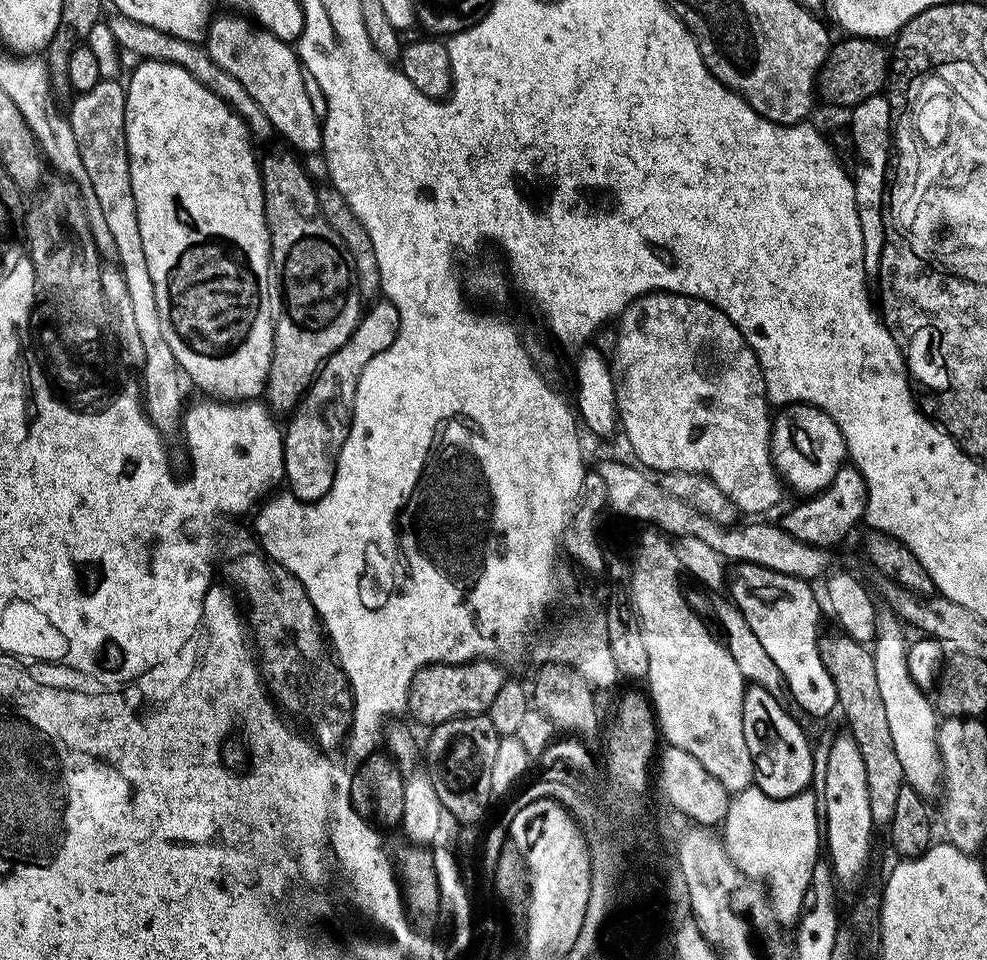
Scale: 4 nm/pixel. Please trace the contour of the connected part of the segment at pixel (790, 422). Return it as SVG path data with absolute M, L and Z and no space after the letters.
M794 404L781 412L784 413L777 415L772 425L772 461L776 464L783 483L791 491L793 488L794 491L801 492L801 497L815 498L827 491L836 481L841 468L845 467L848 448L844 445L842 430L838 430L836 423L821 408L811 408L808 404Z

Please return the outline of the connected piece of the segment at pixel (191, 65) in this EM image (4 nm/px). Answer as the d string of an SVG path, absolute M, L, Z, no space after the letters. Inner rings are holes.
M119 14L113 15L113 17L108 22L111 33L114 34L115 40L125 53L130 52L132 55L138 56L137 59L143 61L162 61L186 70L186 74L190 74L190 78L202 82L202 86L206 86L206 90L210 90L215 96L222 98L222 102L226 102L226 106L230 106L236 111L248 125L249 133L257 141L268 140L277 135L275 126L271 124L265 111L262 110L261 106L258 106L245 86L242 86L242 83L238 82L233 75L222 70L222 67L214 62L206 47L196 42L176 39L172 35L162 34L161 31L154 30L153 27L143 26L141 23L134 22L133 19L128 19Z

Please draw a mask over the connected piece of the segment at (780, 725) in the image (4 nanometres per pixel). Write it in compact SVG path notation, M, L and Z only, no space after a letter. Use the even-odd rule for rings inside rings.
M752 686L744 693L746 746L750 746L750 754L754 758L754 770L756 771L754 784L762 790L762 794L775 800L789 800L802 795L813 787L812 779L815 776L817 779L818 776L818 764L816 768L816 760L812 757L812 744L808 741L808 736L799 722L787 712L788 710L785 705L778 702L778 698L774 698L774 694L770 694L770 690L765 688Z

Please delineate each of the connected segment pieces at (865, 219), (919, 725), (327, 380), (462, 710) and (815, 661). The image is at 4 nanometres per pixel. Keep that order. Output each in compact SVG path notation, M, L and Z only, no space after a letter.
M883 95L875 96L851 109L852 125L850 131L854 138L856 155L852 170L853 184L855 186L855 202L858 204L858 216L862 225L862 242L864 243L864 261L869 277L876 278L881 275L880 256L886 244L886 197L890 182L888 166L894 160L894 116L892 108L884 101Z
M891 610L879 613L874 641L878 690L882 693L882 702L886 702L886 719L890 721L890 735L894 738L894 750L898 750L898 759L902 762L907 787L926 798L932 798L935 792L937 795L941 791L944 775L939 741L942 720L933 701L910 676L910 668L907 666L910 644L904 641L904 632L900 628L904 629L896 613Z
M387 299L373 303L372 308L363 313L358 330L324 363L316 380L322 384L304 395L299 408L291 413L292 420L286 424L284 432L284 475L291 495L303 504L317 504L323 496L328 496L334 486L334 478L338 470L338 462L342 454L342 446L346 446L346 438L352 429L352 411L356 408L356 391L358 382L362 382L362 374L366 374L366 366L378 358L378 354L386 354L398 342L402 318L398 314L398 306Z
M474 660L470 664L432 664L429 668L423 668L414 678L414 682L408 685L408 712L420 724L436 730L439 724L459 722L464 716L479 718L480 715L491 713L494 706L494 698L502 691L506 679L499 663L491 660Z
M737 563L734 575L730 580L730 592L732 588L731 603L744 615L746 622L750 622L750 630L758 634L758 642L774 658L774 666L784 675L784 682L788 685L791 699L804 712L812 716L828 716L837 711L840 699L838 690L834 686L834 678L826 670L820 653L820 604L816 601L816 592L811 583L801 580L799 576L787 576L781 572L775 572L769 568L759 568L756 564Z

